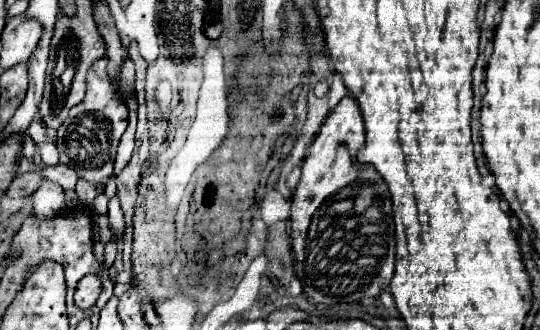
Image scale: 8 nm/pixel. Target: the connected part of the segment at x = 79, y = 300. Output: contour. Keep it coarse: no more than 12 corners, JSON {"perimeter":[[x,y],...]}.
{"perimeter":[[85,276],[75,288],[75,304],[91,308],[101,294],[99,276]]}

